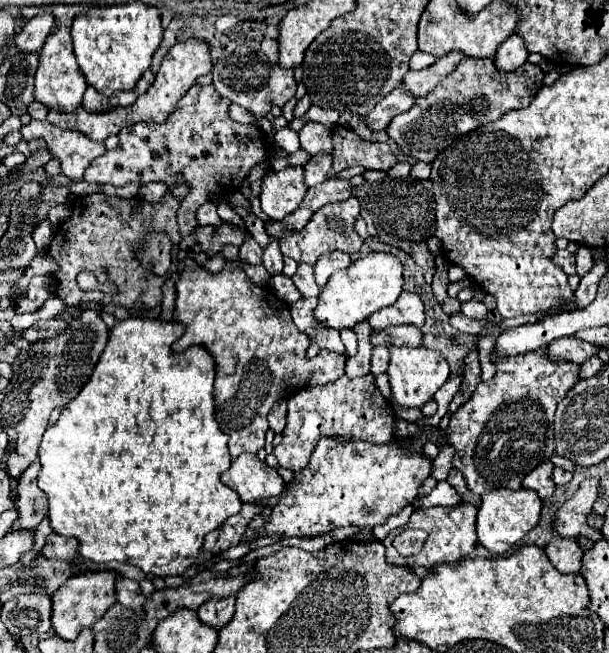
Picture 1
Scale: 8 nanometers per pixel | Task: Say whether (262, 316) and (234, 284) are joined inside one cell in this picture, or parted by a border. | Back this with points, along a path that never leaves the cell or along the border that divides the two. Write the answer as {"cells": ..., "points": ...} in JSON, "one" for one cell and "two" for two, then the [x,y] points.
{"cells":"one","points":[[247,298]]}

